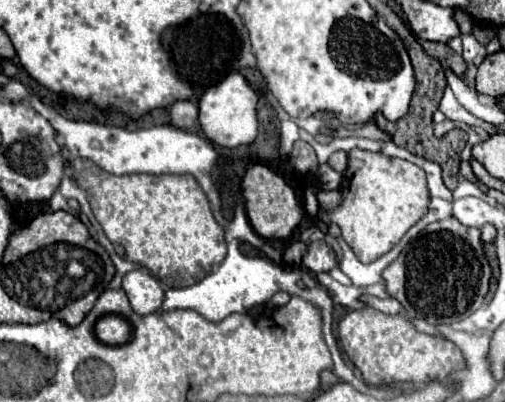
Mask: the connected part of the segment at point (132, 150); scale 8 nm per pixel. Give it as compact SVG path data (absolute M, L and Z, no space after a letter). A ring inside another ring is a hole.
M31 95L29 103L33 109L43 115L57 135L63 137L65 147L71 151L73 157L91 159L97 167L105 169L113 175L131 175L131 173L147 173L147 175L193 175L205 193L211 189L211 169L217 163L217 151L215 147L201 135L177 129L173 125L161 125L161 127L149 127L149 129L137 129L127 131L121 127L107 127L99 123L85 123L85 121L71 121L59 115L53 107L41 103L39 97Z

